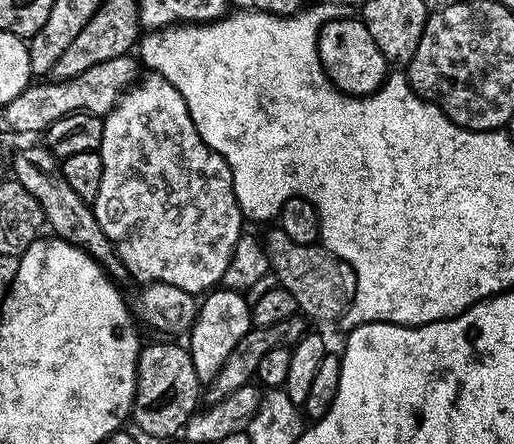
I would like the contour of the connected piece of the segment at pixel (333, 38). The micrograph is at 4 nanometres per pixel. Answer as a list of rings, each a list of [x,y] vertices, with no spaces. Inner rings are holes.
[[[354,17],[354,19],[330,19],[327,23],[325,20],[318,32],[318,56],[323,69],[326,70],[326,74],[330,77],[330,82],[338,90],[343,91],[345,95],[355,97],[370,95],[382,86],[388,74],[388,64],[384,53],[380,53],[380,49],[376,49],[376,41],[372,41],[368,29],[362,24],[361,18],[358,17]]]

